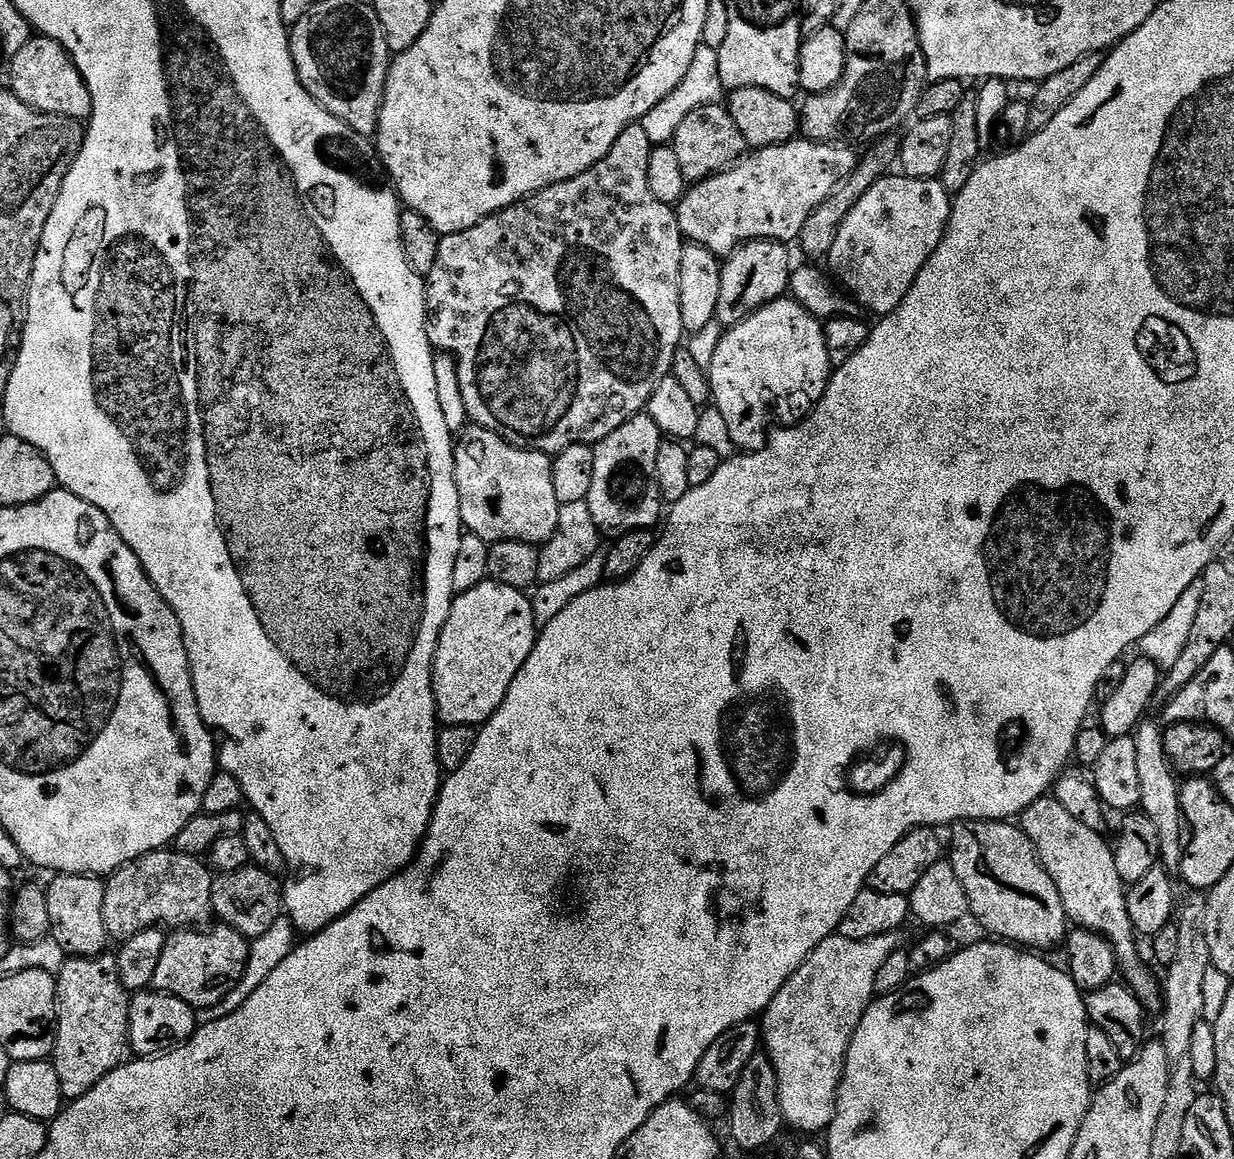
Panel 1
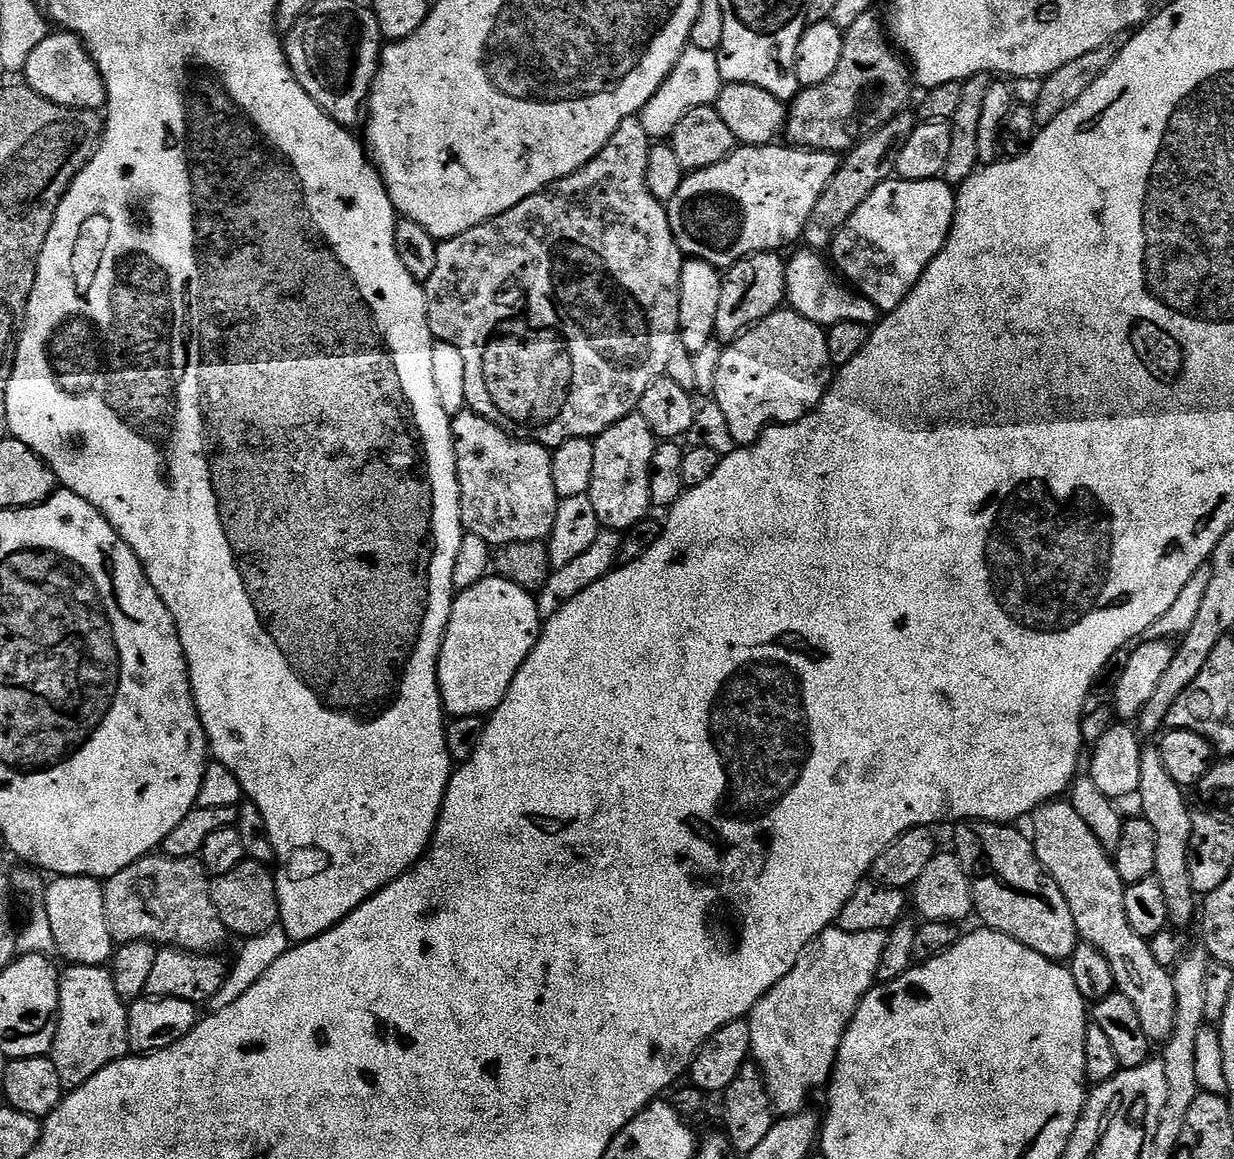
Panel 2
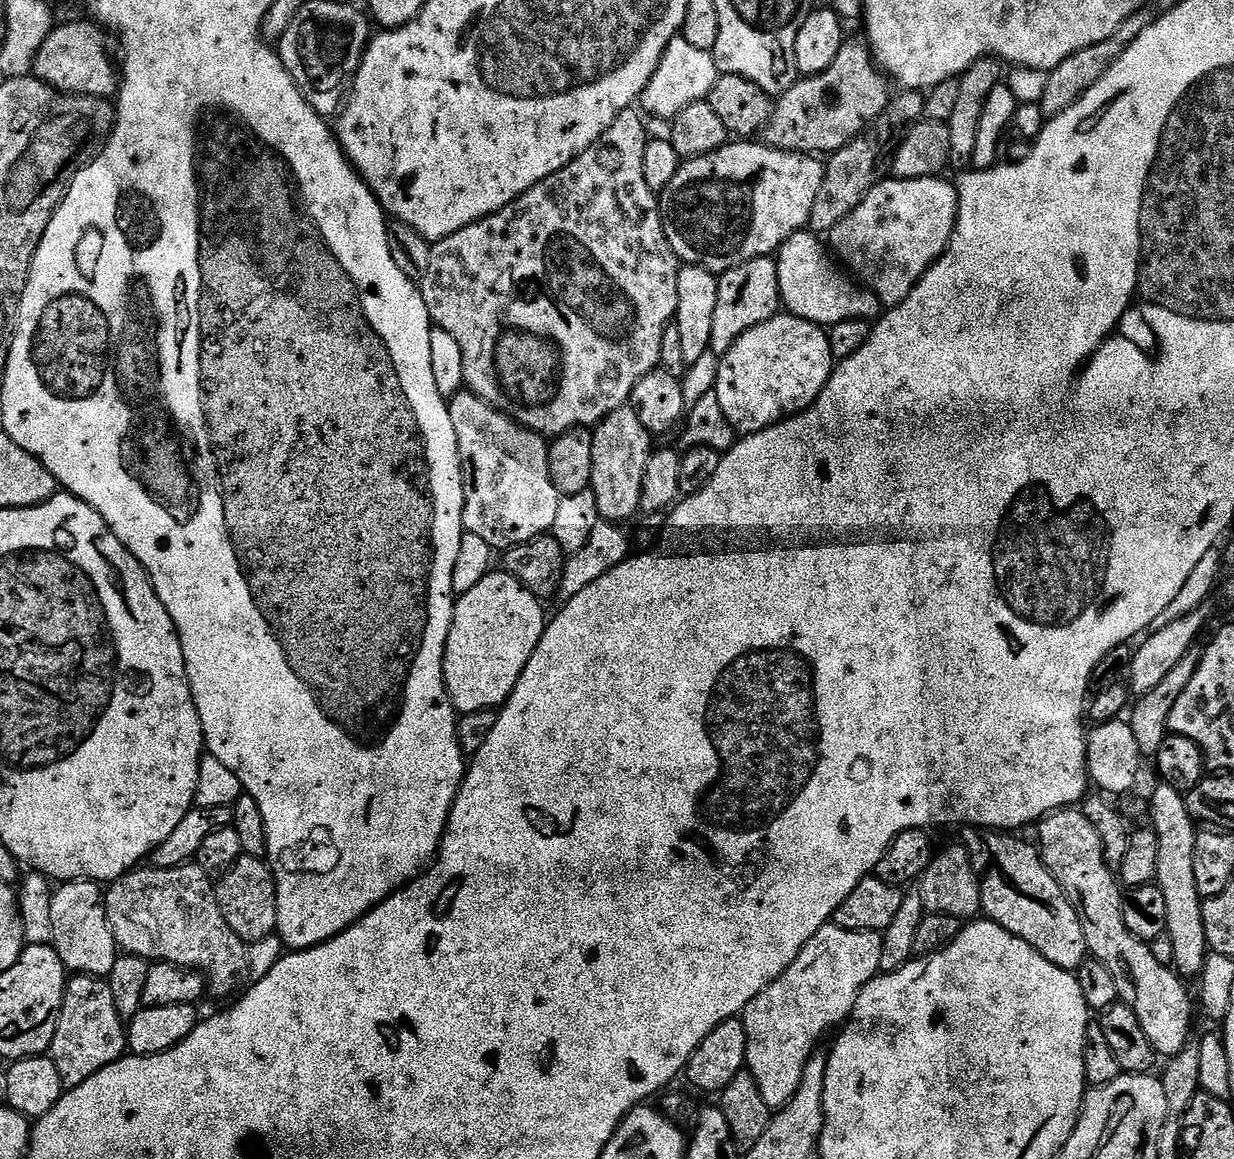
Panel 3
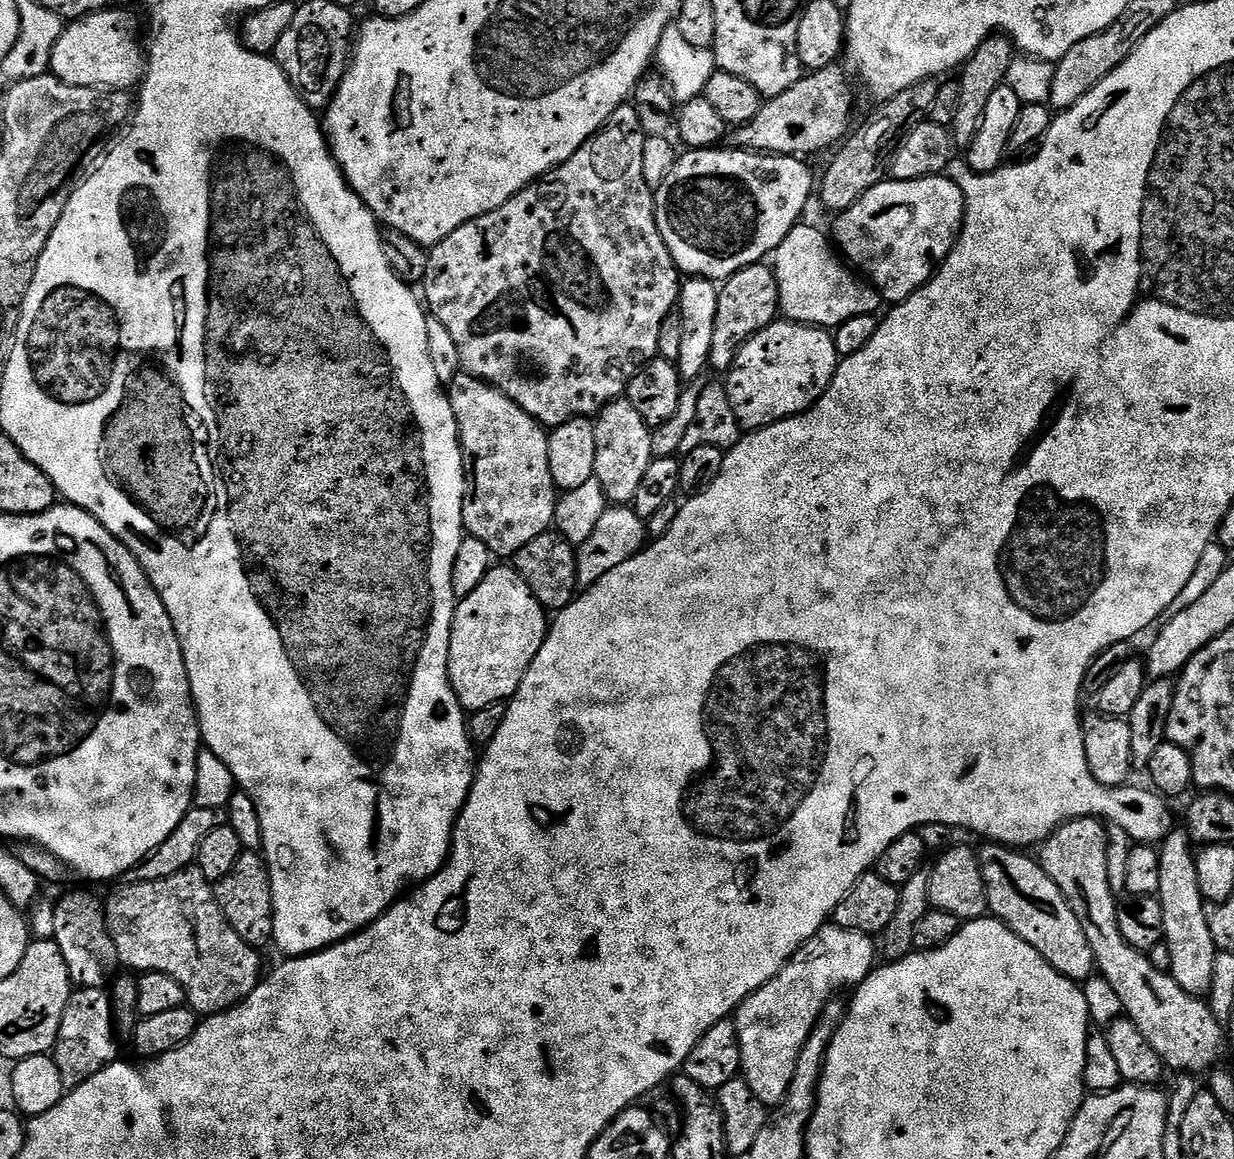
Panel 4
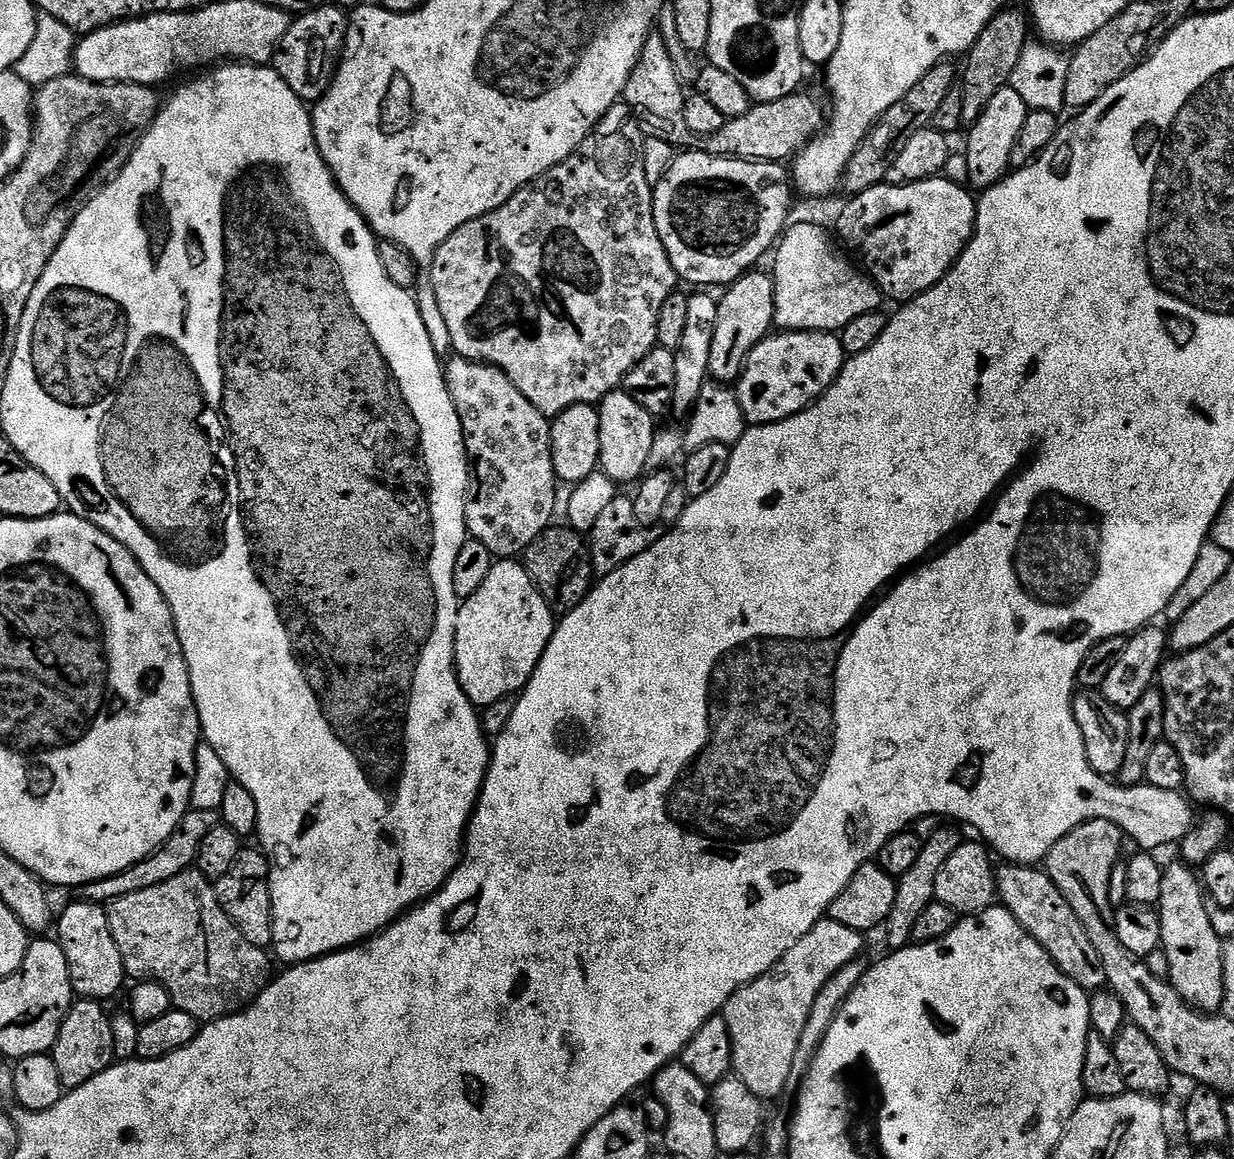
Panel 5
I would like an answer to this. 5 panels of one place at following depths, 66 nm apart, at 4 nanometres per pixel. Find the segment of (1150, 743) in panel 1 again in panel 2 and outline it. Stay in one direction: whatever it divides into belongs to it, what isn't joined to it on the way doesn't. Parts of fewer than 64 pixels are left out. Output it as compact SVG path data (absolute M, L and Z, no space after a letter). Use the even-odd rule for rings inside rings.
M1141 747L1142 778L1138 801L1142 818L1154 826L1154 842L1156 843L1156 874L1158 882L1162 882L1162 891L1166 893L1169 921L1177 929L1184 928L1192 920L1192 915L1198 912L1198 897L1190 886L1188 870L1188 842L1192 837L1193 813L1188 812L1188 804L1184 801L1185 789L1170 778L1165 764L1162 763L1162 754L1159 747Z

